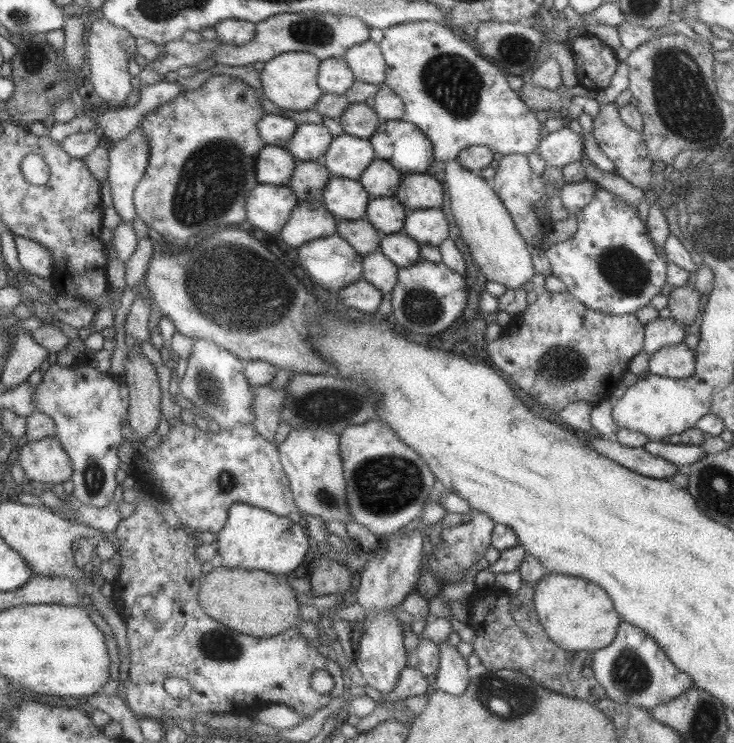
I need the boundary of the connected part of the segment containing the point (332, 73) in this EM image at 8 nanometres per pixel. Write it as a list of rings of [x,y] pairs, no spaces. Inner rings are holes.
[[[344,57],[320,60],[317,86],[323,93],[344,94],[353,85],[354,79]]]

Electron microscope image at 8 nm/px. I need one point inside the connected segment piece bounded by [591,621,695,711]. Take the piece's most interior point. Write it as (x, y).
(632, 669)

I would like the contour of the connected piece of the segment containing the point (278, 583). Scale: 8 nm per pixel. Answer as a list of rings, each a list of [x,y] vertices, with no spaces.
[[[215,565],[202,575],[198,592],[201,608],[213,620],[241,634],[267,638],[301,622],[299,604],[286,575]]]

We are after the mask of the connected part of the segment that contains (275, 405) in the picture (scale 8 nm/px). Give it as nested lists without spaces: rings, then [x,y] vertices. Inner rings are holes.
[[[268,384],[263,386],[250,386],[252,392],[252,410],[251,414],[253,414],[253,423],[252,426],[255,428],[256,432],[262,436],[265,441],[269,441],[269,443],[274,444],[275,432],[277,430],[277,426],[279,426],[279,412],[280,406],[282,403],[283,391],[282,389],[275,390],[269,388]]]

